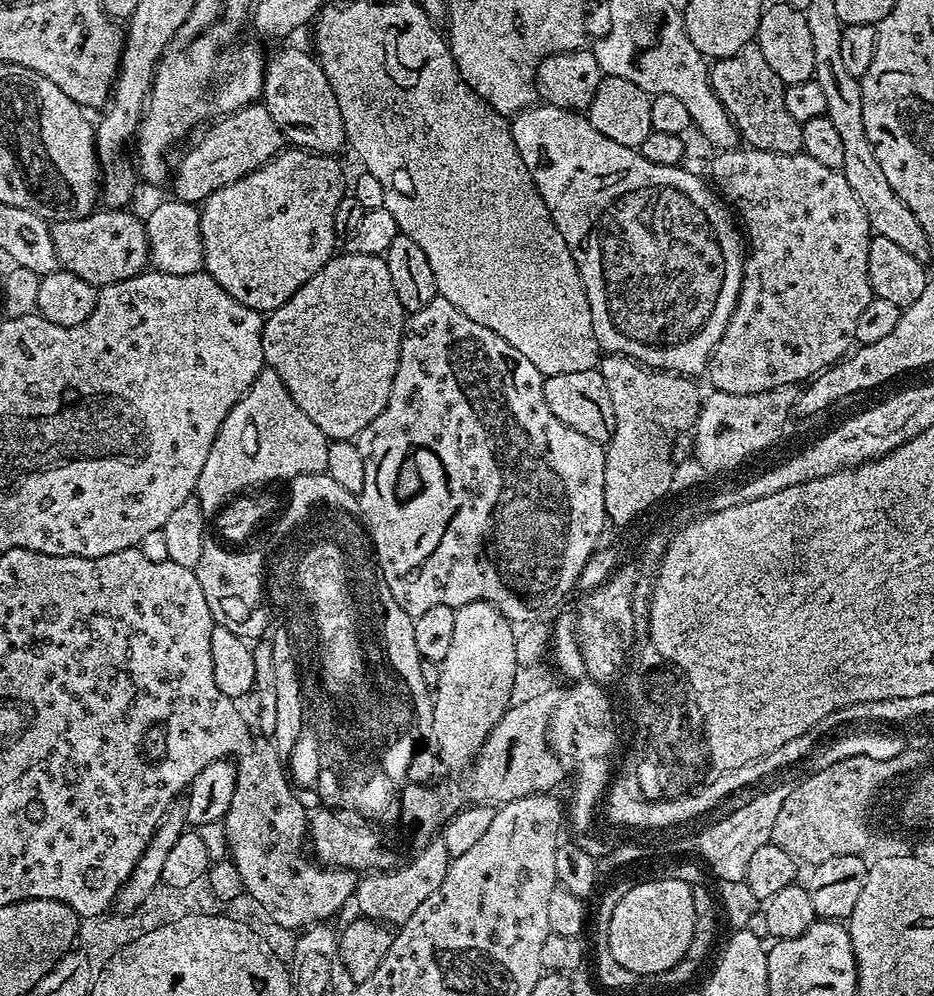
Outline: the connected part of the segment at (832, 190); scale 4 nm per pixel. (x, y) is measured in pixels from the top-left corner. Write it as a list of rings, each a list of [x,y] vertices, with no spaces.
[[[745,147],[744,152],[740,151],[717,151],[714,155],[716,157],[712,160],[712,180],[710,179],[711,187],[719,193],[725,205],[738,217],[743,235],[746,237],[744,273],[736,309],[734,314],[730,314],[730,322],[718,346],[713,350],[711,358],[708,359],[706,369],[706,380],[712,383],[711,387],[717,392],[726,394],[754,394],[811,381],[812,377],[820,375],[825,368],[830,368],[844,359],[846,353],[853,347],[854,326],[862,315],[862,309],[874,299],[868,277],[868,255],[874,233],[862,210],[862,202],[854,198],[854,190],[850,190],[850,182],[846,182],[843,171],[822,166],[822,162],[814,162],[814,158],[803,154],[791,156],[750,147]]]

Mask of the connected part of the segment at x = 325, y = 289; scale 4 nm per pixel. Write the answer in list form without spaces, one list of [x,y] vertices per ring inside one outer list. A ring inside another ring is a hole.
[[[345,251],[332,259],[314,274],[282,306],[267,313],[262,330],[262,350],[267,367],[274,369],[278,378],[290,390],[294,402],[322,430],[329,441],[352,440],[386,406],[390,386],[398,370],[400,339],[404,333],[406,313],[394,286],[390,283],[390,270],[386,270],[383,256],[354,254]]]

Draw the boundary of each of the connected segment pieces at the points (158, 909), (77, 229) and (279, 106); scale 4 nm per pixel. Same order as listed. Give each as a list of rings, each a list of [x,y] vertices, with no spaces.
[[[207,876],[198,878],[191,882],[191,886],[182,889],[180,887],[170,887],[160,884],[146,896],[145,902],[133,914],[123,916],[85,917],[80,924],[78,933],[78,944],[81,951],[87,955],[94,970],[99,970],[108,964],[110,958],[118,950],[124,949],[132,941],[136,941],[144,933],[156,930],[160,926],[176,922],[179,918],[193,916],[196,913],[203,915],[221,915],[224,904],[214,896]]]
[[[97,210],[81,220],[58,220],[51,225],[52,241],[59,267],[78,274],[86,282],[104,288],[134,278],[149,267],[145,221],[132,210]]]
[[[288,48],[277,54],[273,64],[271,61],[267,65],[262,103],[266,110],[270,110],[270,118],[274,118],[284,133],[285,141],[299,149],[320,155],[337,155],[347,145],[341,107],[333,87],[319,60],[309,51]]]

